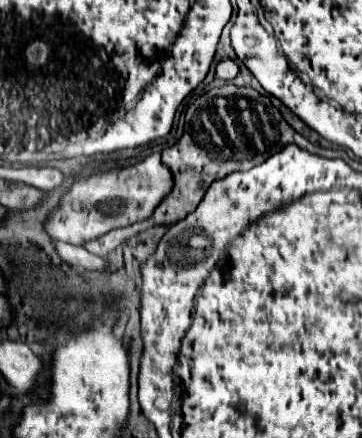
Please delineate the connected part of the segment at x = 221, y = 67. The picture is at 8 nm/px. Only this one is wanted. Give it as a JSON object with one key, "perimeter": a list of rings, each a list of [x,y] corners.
{"perimeter":[[[224,58],[224,60],[218,62],[218,66],[216,66],[216,76],[218,76],[218,78],[222,78],[222,80],[232,80],[236,74],[238,74],[238,66],[236,66],[234,60]]]}

